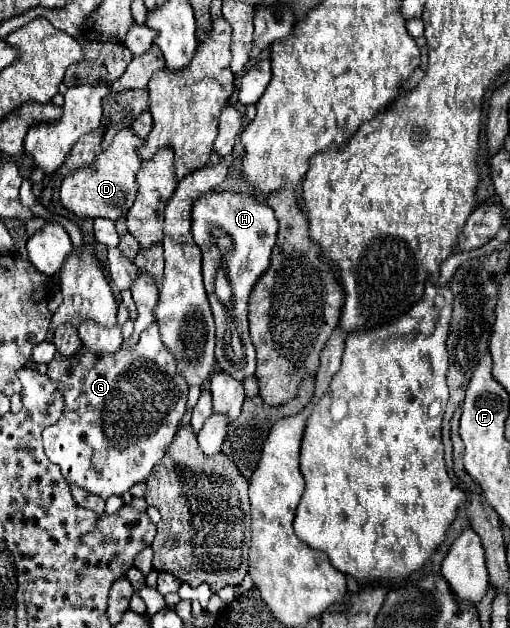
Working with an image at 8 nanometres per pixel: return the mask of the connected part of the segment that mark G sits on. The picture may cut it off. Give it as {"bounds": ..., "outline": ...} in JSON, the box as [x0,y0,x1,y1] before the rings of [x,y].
{"bounds":[43,323,187,499],"outline":[[[157,323],[149,325],[143,333],[141,333],[141,339],[137,345],[129,347],[129,349],[119,349],[115,355],[89,355],[85,349],[81,349],[81,359],[61,359],[61,355],[55,355],[53,361],[49,363],[49,369],[47,369],[47,375],[49,379],[57,385],[59,393],[63,395],[63,401],[65,401],[65,407],[63,407],[63,417],[59,417],[59,421],[55,425],[49,425],[45,427],[43,431],[43,445],[45,445],[45,453],[49,457],[51,463],[59,465],[63,477],[67,479],[67,483],[71,485],[77,485],[77,487],[83,487],[85,491],[93,493],[93,495],[99,495],[101,499],[107,499],[111,495],[123,495],[125,491],[129,491],[135,483],[141,483],[149,477],[149,473],[153,471],[155,465],[161,463],[167,447],[171,445],[177,429],[179,429],[179,421],[181,417],[185,415],[185,403],[187,403],[187,383],[185,379],[181,379],[181,375],[177,373],[177,365],[175,365],[175,359],[173,359],[173,353],[161,343],[159,339],[159,327]]]}

